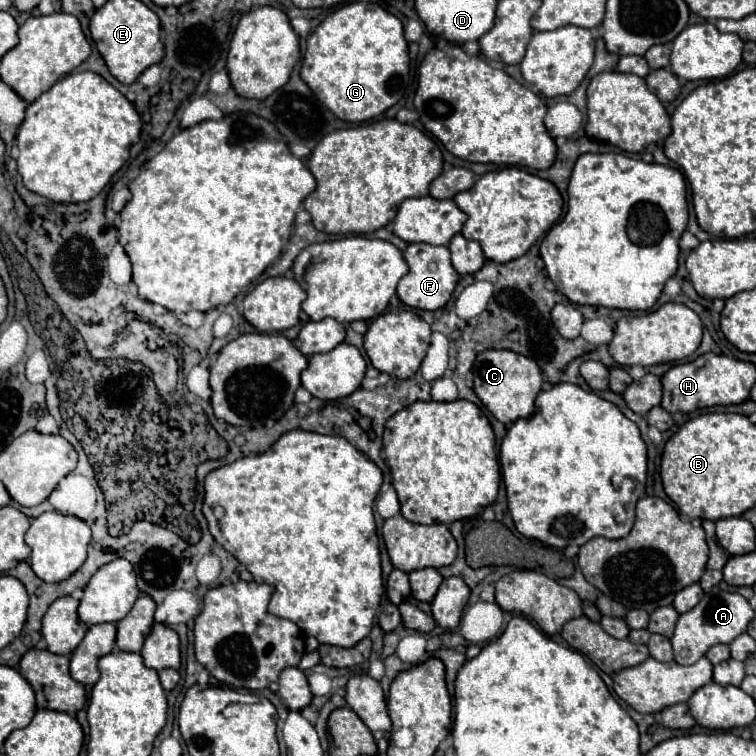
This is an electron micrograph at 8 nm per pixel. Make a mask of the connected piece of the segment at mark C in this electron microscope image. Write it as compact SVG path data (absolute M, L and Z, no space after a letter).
M490 349L476 355L472 373L474 373L474 393L500 423L506 425L534 413L534 399L542 387L542 371L532 359L514 351Z

